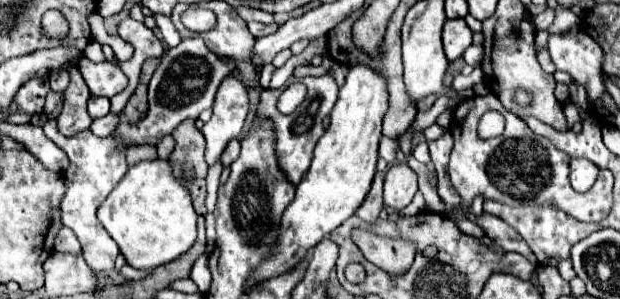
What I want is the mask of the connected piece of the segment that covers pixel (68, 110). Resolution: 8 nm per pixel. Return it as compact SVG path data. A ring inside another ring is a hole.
M77 67L69 69L69 85L63 91L65 95L65 105L61 115L57 117L57 127L59 133L65 137L73 137L81 131L87 131L91 125L91 117L87 113L87 101L91 97L89 87L81 75L81 71Z

